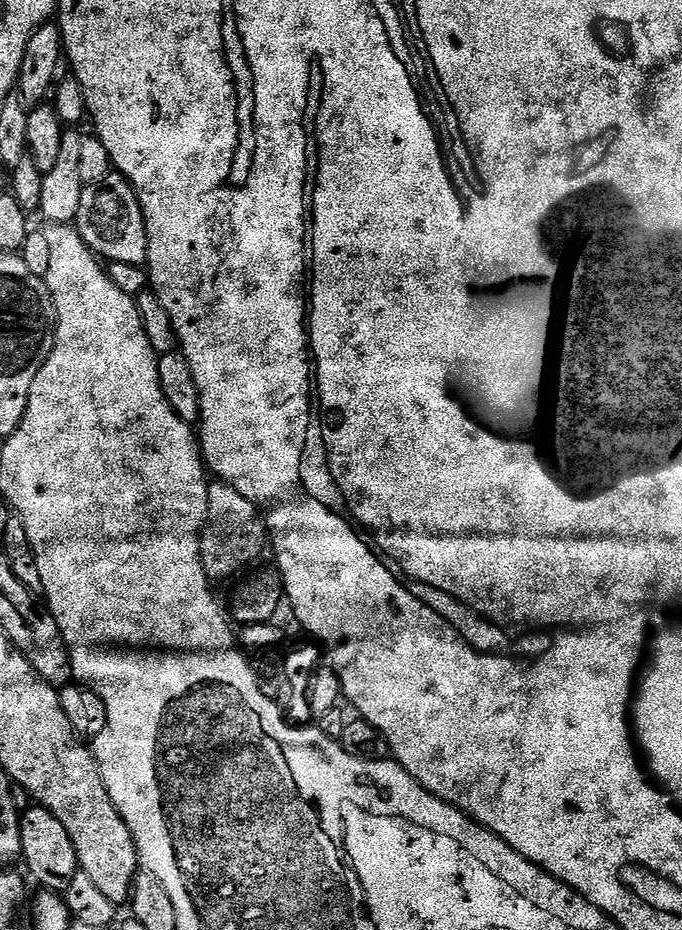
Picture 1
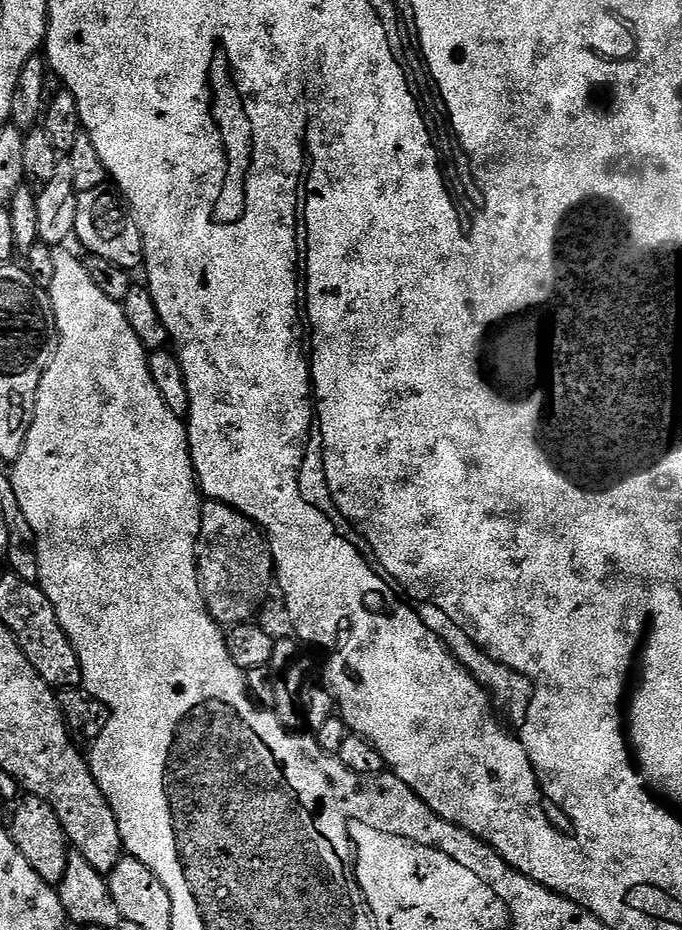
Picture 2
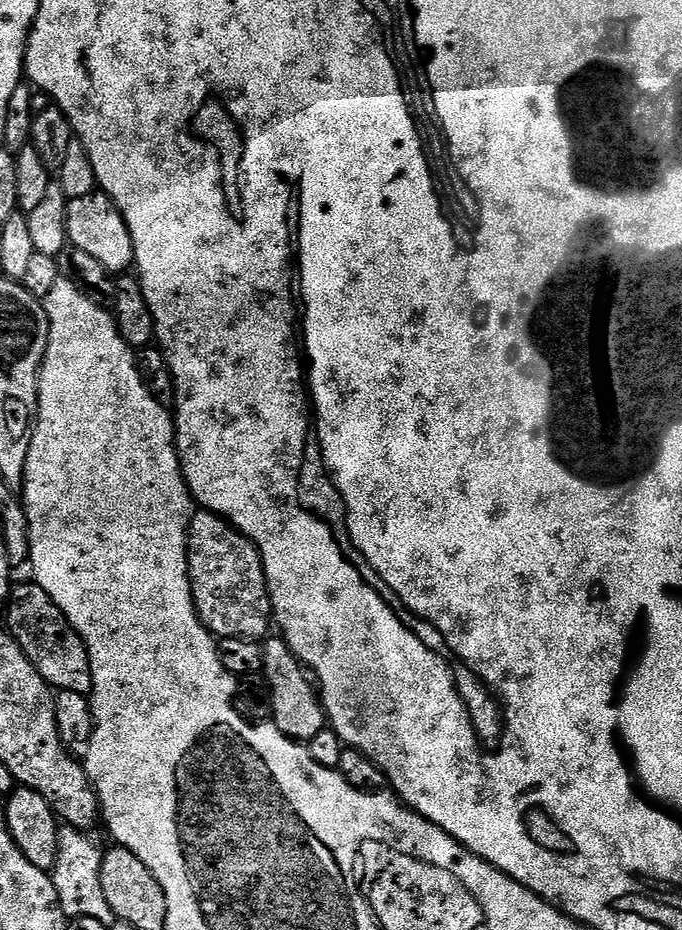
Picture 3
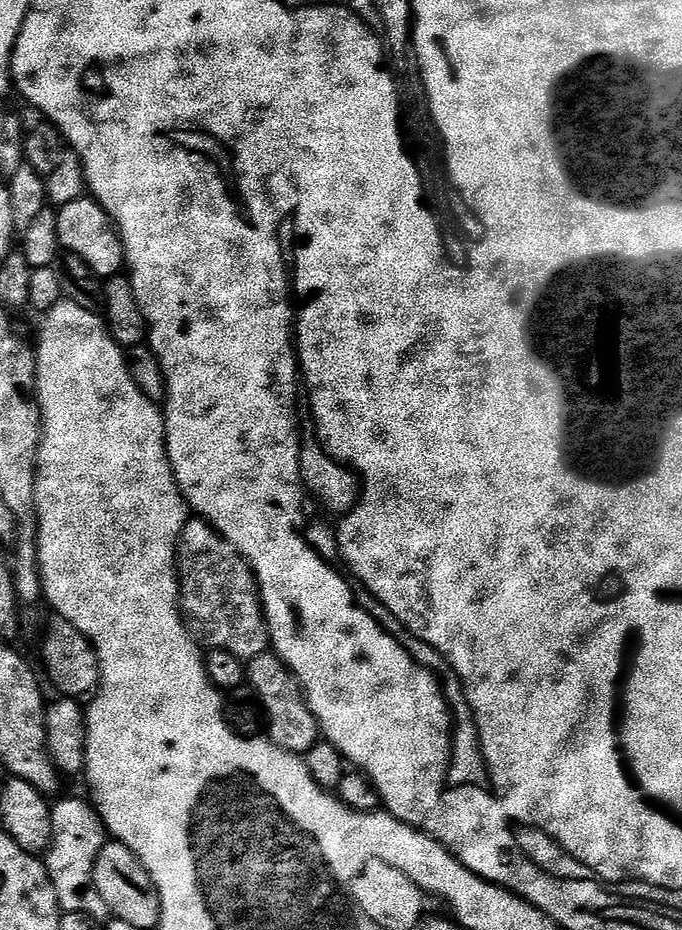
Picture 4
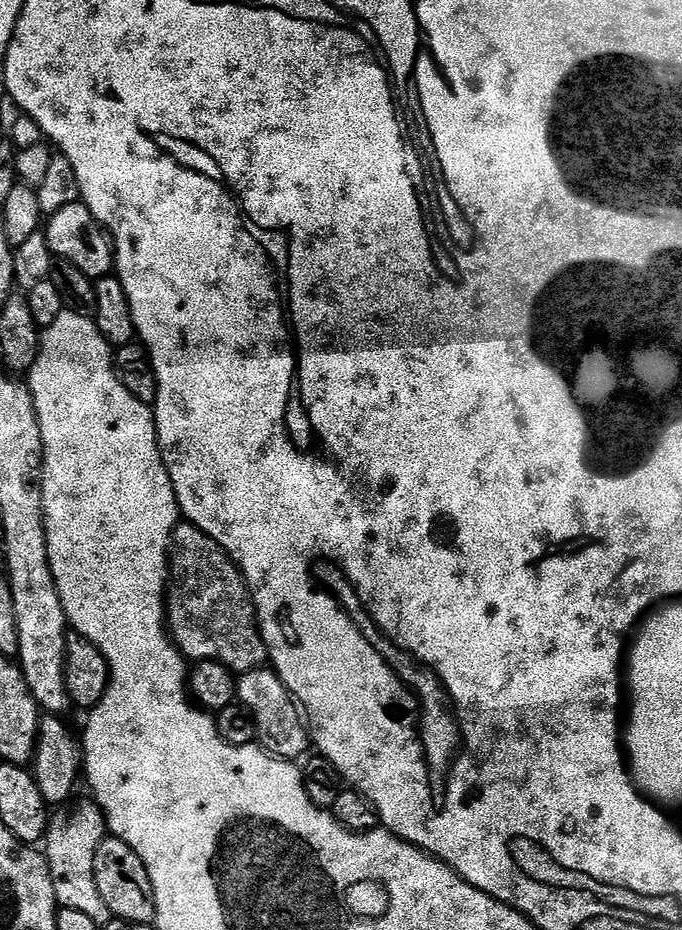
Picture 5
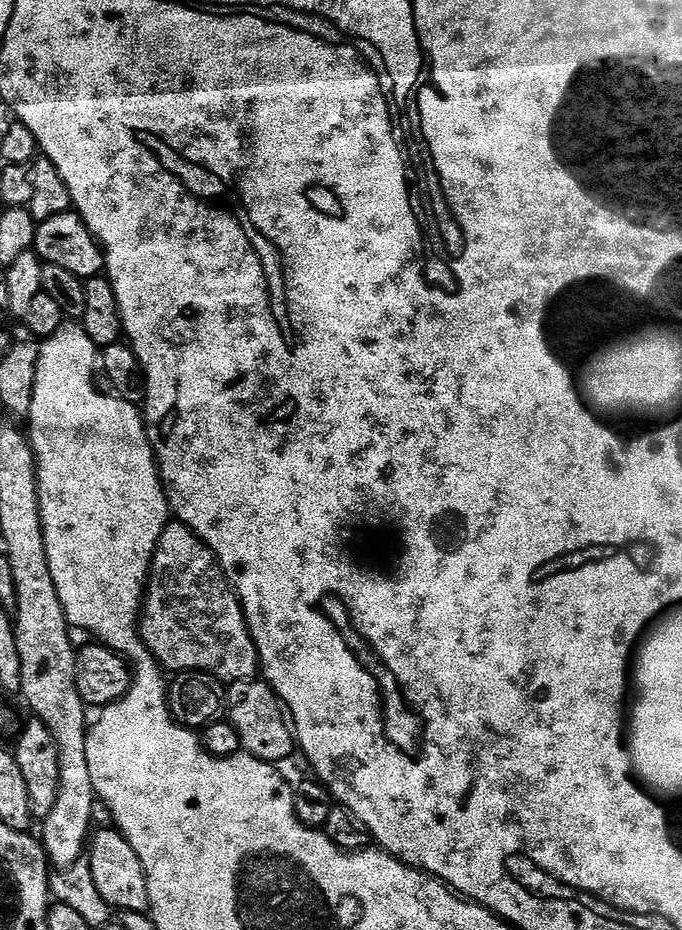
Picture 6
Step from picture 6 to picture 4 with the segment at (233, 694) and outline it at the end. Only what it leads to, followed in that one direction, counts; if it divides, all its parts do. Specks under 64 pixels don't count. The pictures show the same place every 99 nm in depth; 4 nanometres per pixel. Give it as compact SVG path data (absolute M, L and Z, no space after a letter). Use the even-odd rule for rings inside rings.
M263 652L258 654L246 664L246 684L250 689L256 691L255 699L262 705L263 715L266 717L266 736L272 743L277 744L282 750L295 752L297 754L306 754L321 739L320 723L314 718L310 710L308 701L305 700L303 691L299 684L296 683L293 675L289 672L288 667L280 661L279 656Z

